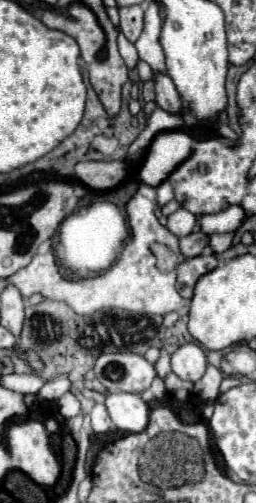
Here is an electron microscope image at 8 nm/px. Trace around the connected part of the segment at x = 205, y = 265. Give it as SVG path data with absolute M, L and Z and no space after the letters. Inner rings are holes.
M210 254L210 256L194 256L194 258L184 260L184 262L178 266L178 282L176 282L178 292L180 292L184 298L190 298L196 280L198 280L202 274L214 270L216 266L218 266L218 258L216 258L214 254Z

